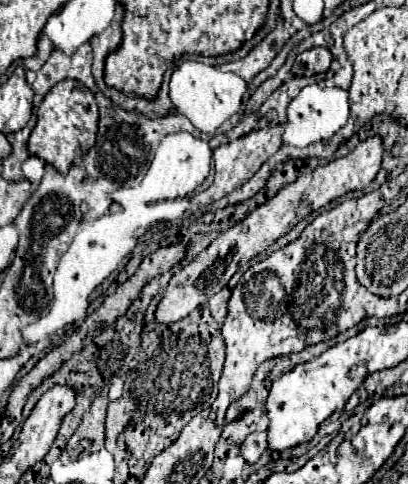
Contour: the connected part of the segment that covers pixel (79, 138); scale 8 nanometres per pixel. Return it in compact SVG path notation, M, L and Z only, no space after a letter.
M59 81L43 99L37 111L37 125L27 141L29 153L53 165L59 173L67 173L75 159L81 159L95 143L99 123L97 101L93 93L79 81Z

